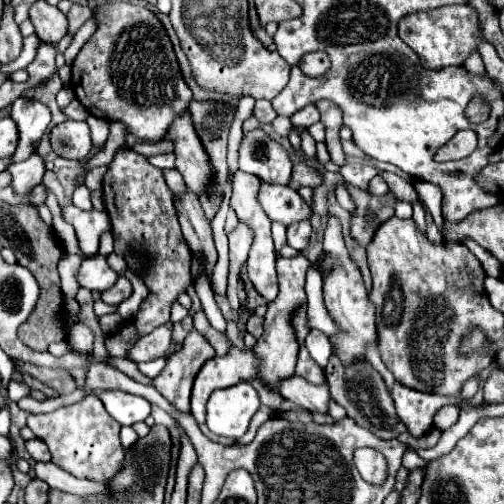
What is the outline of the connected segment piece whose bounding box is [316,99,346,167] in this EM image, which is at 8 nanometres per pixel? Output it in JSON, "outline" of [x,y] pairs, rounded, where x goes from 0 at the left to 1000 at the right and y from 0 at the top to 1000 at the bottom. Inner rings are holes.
{"outline":[[[635,196],[627,200],[627,216],[639,228],[639,244],[647,252],[647,288],[651,288],[651,304],[659,312],[659,319],[679,331],[683,327],[683,300],[675,288],[675,252],[679,252],[679,220],[667,204],[651,200],[651,196]]]}

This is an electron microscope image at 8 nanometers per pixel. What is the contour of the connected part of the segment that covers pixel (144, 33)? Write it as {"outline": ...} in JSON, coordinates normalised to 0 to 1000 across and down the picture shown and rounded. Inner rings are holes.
{"outline":[[[210,6],[187,18],[190,62],[143,125],[143,177],[179,228],[238,240],[282,280],[321,280],[349,232],[373,220],[381,181],[369,173],[341,85],[302,22],[262,6]]]}

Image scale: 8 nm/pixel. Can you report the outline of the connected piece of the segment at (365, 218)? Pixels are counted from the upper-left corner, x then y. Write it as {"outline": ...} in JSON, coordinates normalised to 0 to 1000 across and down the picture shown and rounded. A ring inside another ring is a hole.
{"outline":[[[690,367],[690,379],[706,403],[706,423],[698,427],[698,470],[726,490],[742,470],[742,458],[782,427],[782,411],[790,395],[778,383],[766,387],[738,387],[730,379],[714,379]]]}

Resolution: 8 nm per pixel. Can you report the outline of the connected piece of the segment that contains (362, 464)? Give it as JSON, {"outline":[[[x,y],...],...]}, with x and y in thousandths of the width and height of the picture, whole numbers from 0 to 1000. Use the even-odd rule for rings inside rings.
{"outline":[[[722,887],[710,891],[702,899],[702,919],[706,919],[706,927],[710,927],[722,954],[750,962],[766,950],[766,911],[758,903],[750,903],[746,895],[722,891]]]}

